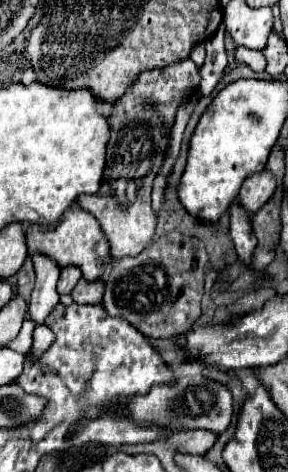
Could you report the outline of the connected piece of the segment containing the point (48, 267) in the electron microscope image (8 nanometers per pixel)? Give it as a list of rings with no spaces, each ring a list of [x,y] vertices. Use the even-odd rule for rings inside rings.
[[[34,253],[34,271],[36,271],[36,287],[30,297],[28,315],[34,323],[44,323],[46,315],[58,305],[56,283],[60,277],[60,267],[54,259],[44,257],[44,253]]]

